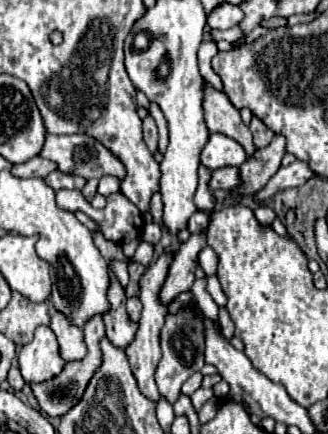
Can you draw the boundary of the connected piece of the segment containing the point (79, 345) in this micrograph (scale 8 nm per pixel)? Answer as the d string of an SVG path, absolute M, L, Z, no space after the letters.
M58 313L52 315L50 329L58 337L64 361L76 361L76 359L82 359L86 355L84 331L78 329L78 327L74 327L74 325L70 325L70 321L64 315L58 315Z

